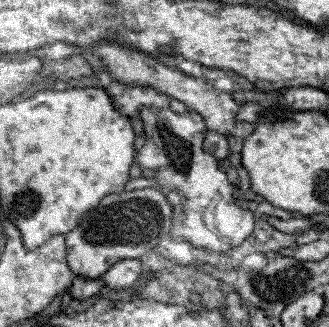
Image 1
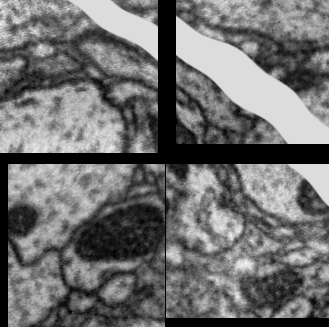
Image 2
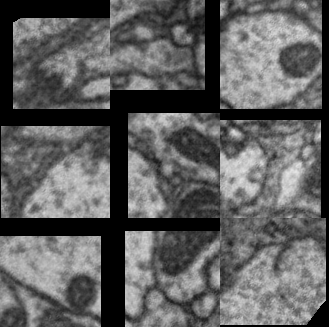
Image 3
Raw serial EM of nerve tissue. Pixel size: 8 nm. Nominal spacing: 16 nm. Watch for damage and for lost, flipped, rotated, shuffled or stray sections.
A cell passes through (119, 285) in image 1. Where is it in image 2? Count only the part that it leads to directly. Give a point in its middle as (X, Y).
(119, 290)

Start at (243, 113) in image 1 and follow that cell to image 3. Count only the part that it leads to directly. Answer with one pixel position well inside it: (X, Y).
(183, 33)

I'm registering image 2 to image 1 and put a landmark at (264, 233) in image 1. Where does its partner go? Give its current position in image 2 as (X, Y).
(253, 237)

